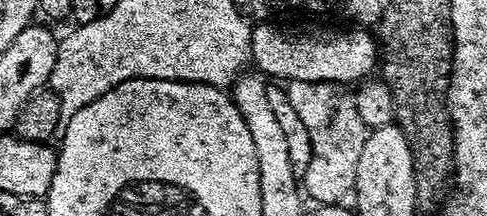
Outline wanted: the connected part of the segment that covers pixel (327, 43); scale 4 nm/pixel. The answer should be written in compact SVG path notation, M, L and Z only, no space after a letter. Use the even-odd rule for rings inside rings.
M261 22L251 34L251 60L256 71L277 82L331 82L353 86L366 79L378 67L378 41L365 30L333 32L330 36L316 36L313 32L288 32L277 22Z

